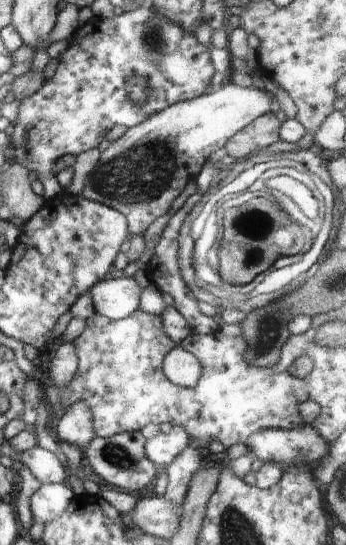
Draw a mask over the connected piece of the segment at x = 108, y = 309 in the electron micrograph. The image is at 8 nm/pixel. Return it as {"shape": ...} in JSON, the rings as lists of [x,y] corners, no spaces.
{"shape":[[[109,275],[90,288],[89,296],[99,315],[117,320],[139,309],[141,291],[135,276],[112,279]]]}

